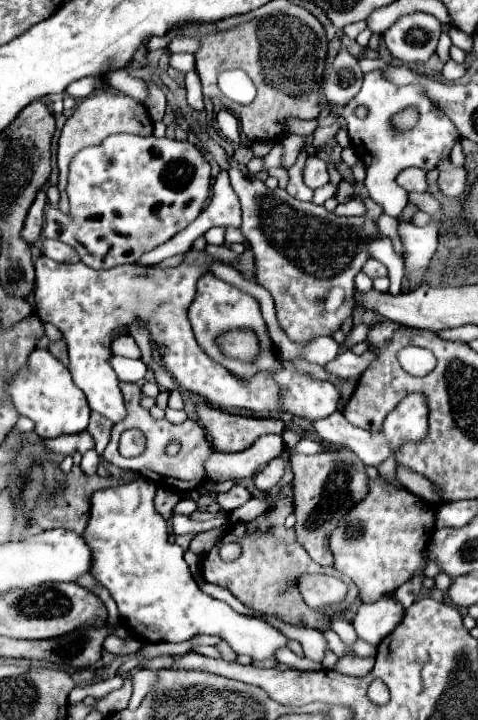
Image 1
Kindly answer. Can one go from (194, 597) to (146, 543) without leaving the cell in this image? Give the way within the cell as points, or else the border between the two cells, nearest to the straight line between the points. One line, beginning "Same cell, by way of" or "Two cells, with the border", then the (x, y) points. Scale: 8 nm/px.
Same cell, by way of (172, 569)

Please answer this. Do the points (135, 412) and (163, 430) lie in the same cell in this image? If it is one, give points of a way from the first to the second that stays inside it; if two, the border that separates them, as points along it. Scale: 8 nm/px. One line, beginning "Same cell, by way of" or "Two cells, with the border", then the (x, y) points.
Same cell, by way of (161, 436)

